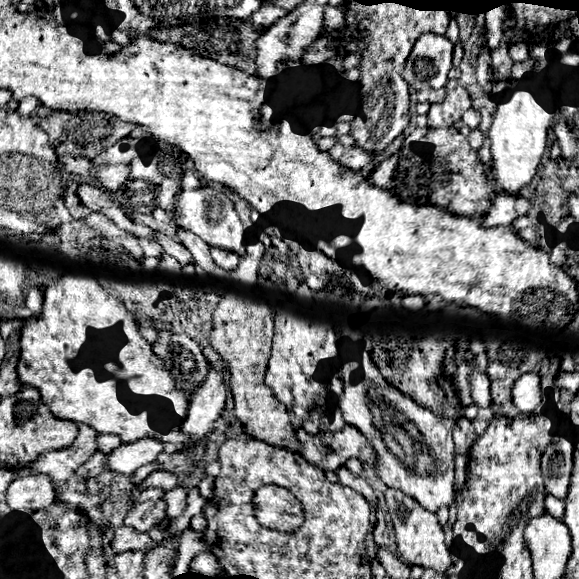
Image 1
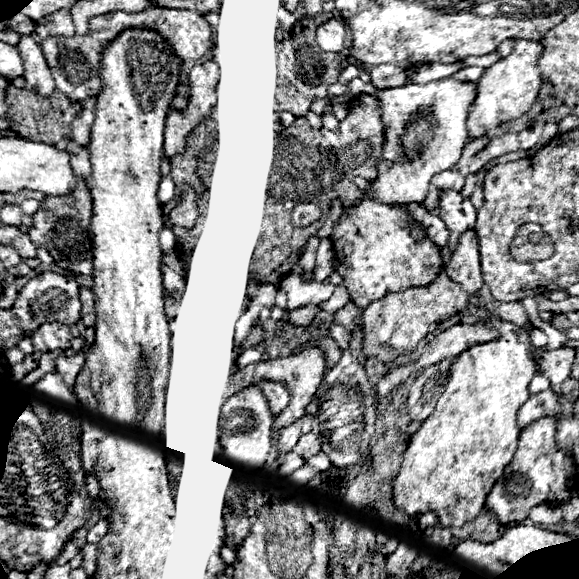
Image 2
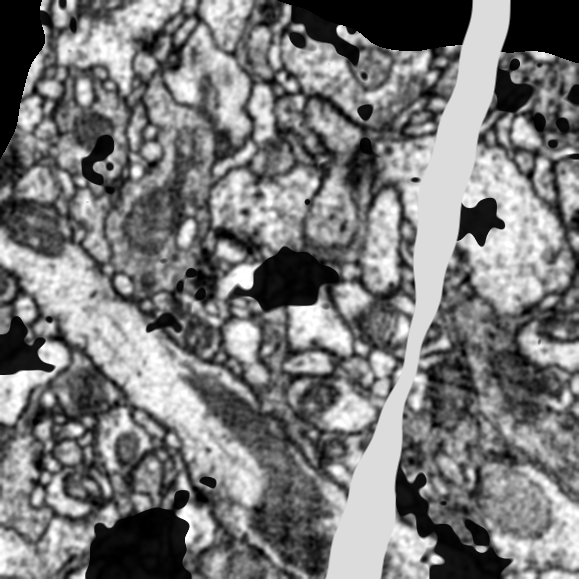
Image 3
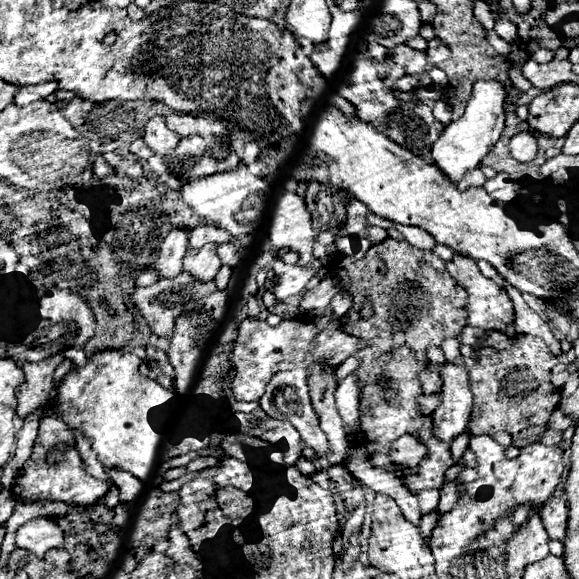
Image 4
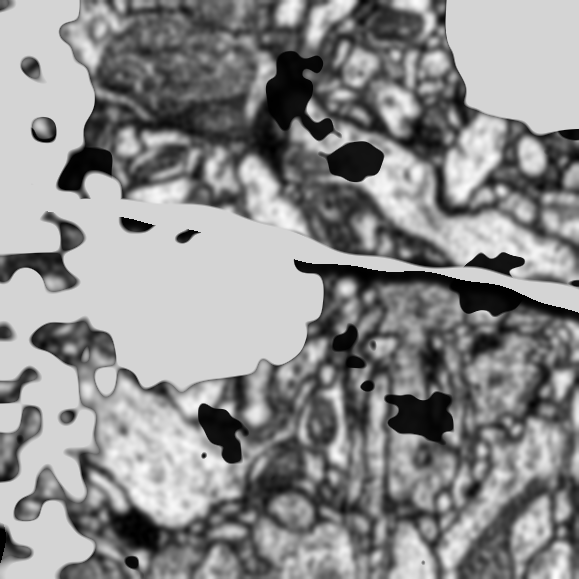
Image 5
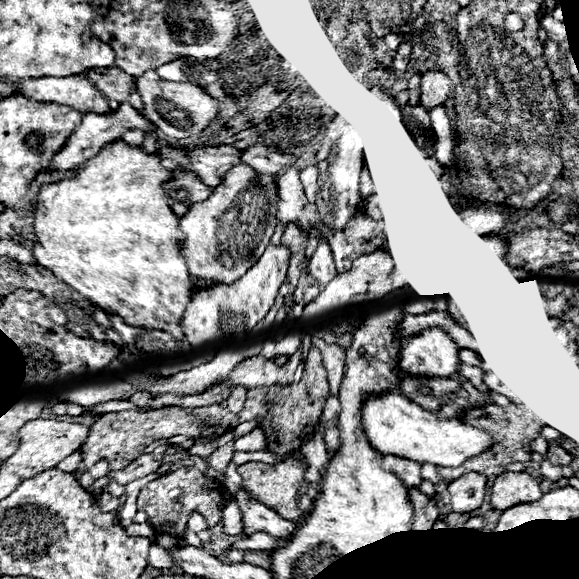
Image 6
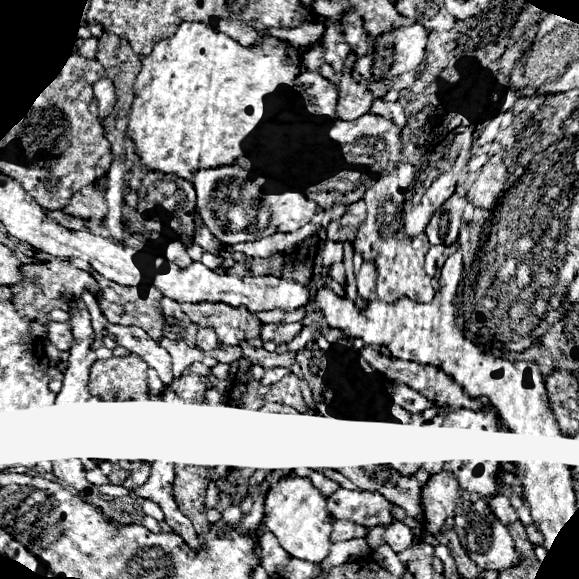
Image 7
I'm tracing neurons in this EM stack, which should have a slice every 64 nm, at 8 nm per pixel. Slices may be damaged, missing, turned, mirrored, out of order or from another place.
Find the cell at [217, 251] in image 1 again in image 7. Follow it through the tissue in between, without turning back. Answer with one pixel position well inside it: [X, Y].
[366, 277]

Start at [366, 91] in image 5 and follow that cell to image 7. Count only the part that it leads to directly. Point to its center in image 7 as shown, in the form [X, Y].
[370, 509]

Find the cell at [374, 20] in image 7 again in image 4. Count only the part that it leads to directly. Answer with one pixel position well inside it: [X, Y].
[36, 393]

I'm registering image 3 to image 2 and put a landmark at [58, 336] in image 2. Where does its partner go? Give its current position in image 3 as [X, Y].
[156, 471]

